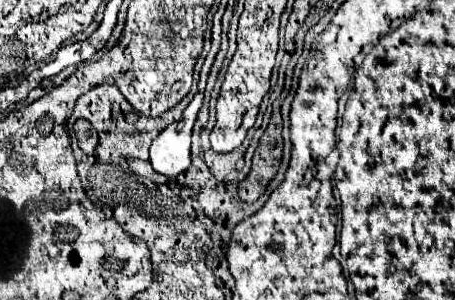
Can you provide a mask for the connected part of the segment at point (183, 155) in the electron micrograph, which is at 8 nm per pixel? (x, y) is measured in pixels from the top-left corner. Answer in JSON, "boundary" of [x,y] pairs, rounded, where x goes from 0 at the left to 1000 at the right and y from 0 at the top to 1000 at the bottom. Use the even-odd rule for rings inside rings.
{"boundary":[[[444,220],[435,273],[437,300],[420,330],[420,343],[411,350],[411,363],[402,370],[402,390],[389,410],[376,410],[367,430],[358,430],[358,443],[345,450],[336,483],[332,483],[332,510],[327,510],[332,557],[371,597],[389,590],[393,577],[402,577],[420,550],[420,510],[415,510],[420,430],[424,430],[429,390],[433,390],[446,343],[462,230],[464,223],[455,230],[455,243],[446,257]]]}

